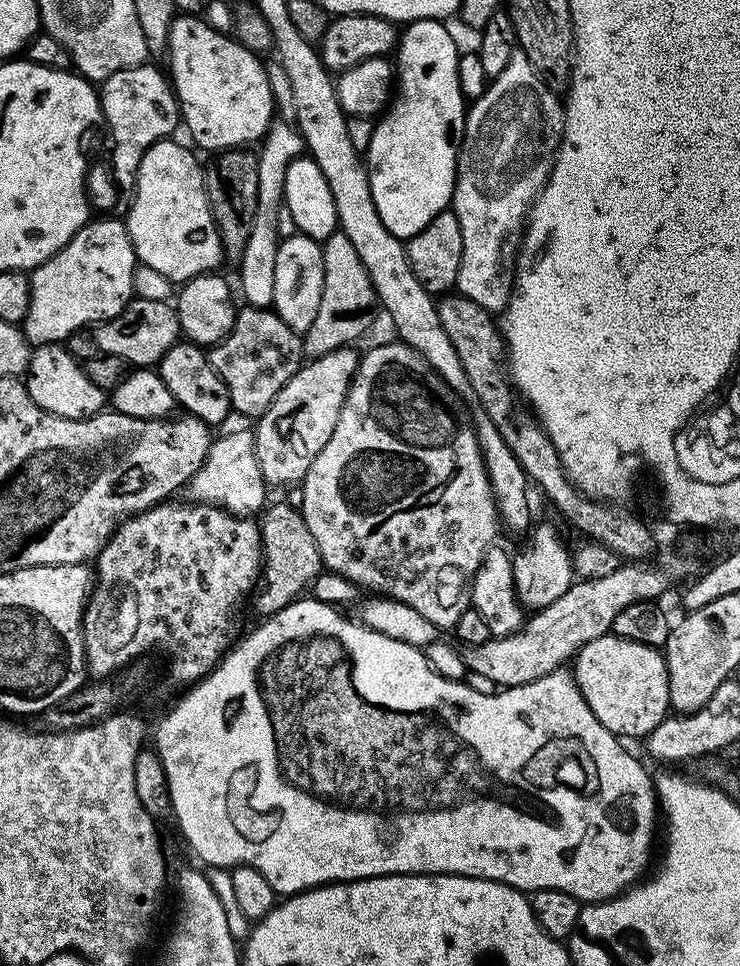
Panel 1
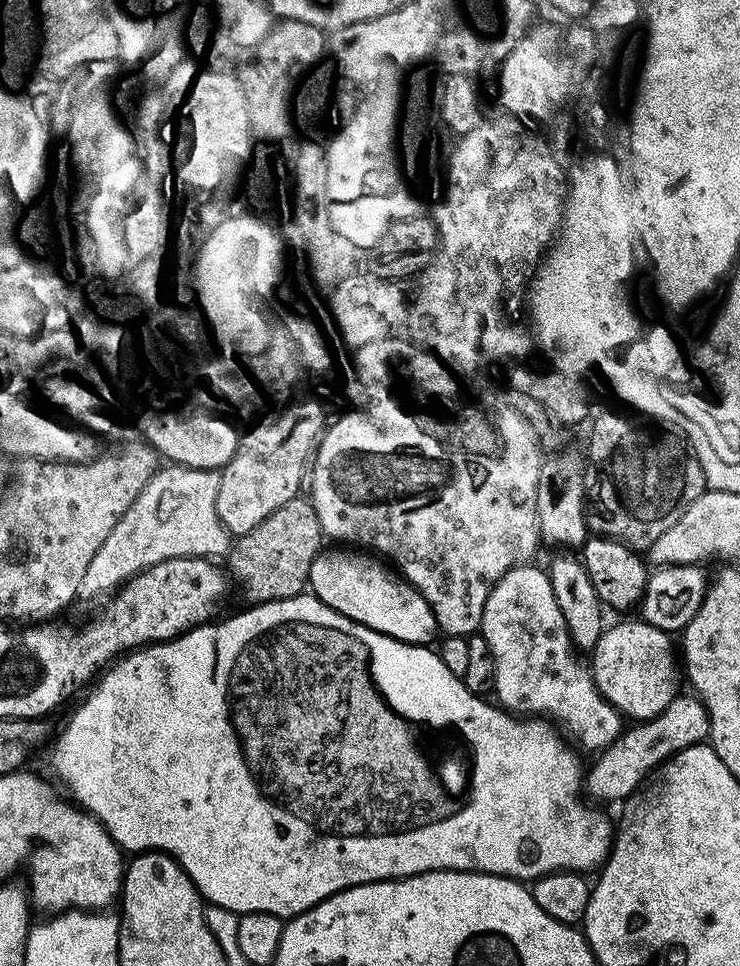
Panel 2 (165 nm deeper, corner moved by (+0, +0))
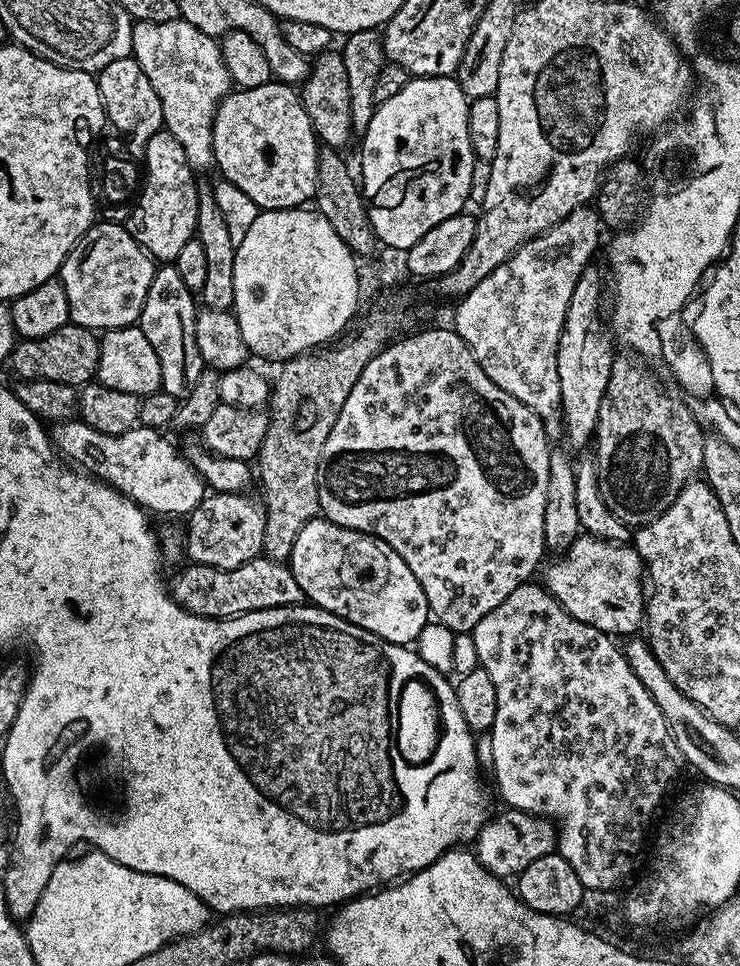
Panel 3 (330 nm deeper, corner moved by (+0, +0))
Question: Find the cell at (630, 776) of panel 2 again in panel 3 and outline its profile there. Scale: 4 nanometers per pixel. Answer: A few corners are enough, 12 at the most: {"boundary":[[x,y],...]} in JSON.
{"boundary":[[529,812],[493,815],[476,859],[501,878],[553,855],[558,829]]}

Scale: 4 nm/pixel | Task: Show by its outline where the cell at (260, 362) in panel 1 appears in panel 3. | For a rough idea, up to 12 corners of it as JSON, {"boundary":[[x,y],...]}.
{"boundary":[[175,263],[157,267],[138,321],[177,398],[202,361]]}

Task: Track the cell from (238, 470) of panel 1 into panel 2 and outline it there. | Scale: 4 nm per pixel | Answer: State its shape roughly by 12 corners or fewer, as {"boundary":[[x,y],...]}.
{"boundary":[[157,470],[90,558],[81,601],[163,560],[227,557],[219,471]]}

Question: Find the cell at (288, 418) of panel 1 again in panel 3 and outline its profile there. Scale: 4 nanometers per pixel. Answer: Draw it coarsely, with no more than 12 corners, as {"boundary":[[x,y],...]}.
{"boundary":[[212,492],[187,517],[193,564],[234,570],[264,552],[265,509]]}

